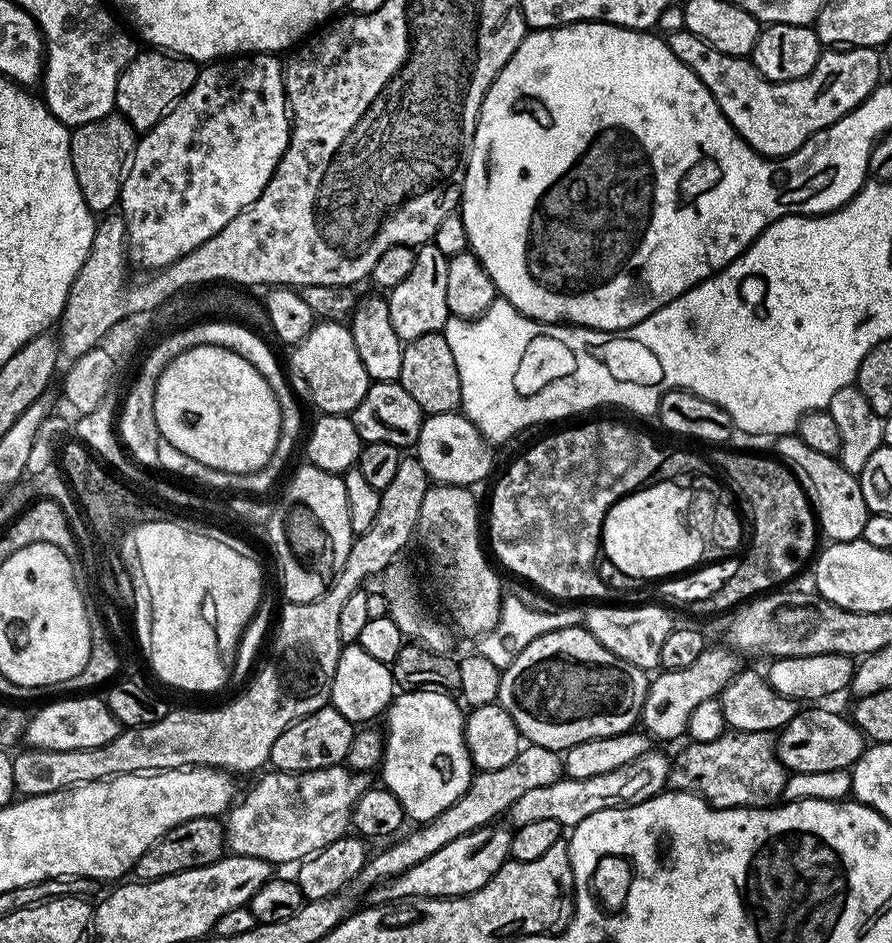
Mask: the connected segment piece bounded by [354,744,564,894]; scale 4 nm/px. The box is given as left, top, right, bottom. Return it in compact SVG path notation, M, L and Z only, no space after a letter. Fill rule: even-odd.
M537 744L521 747L514 762L502 766L502 770L477 771L472 777L472 785L464 791L462 798L458 798L458 802L446 806L446 810L442 810L442 814L438 814L438 818L421 823L417 827L420 829L410 833L409 836L401 835L399 838L393 839L389 843L393 844L385 852L380 852L377 856L375 853L358 874L354 888L364 894L379 884L401 876L406 870L418 866L418 862L430 858L430 854L442 850L442 846L446 846L446 842L454 842L454 838L462 838L462 834L470 834L474 830L499 821L496 819L507 814L514 806L514 802L518 802L518 798L522 798L522 794L527 794L529 790L534 790L538 786L550 786L561 780L563 776L564 761L561 753Z

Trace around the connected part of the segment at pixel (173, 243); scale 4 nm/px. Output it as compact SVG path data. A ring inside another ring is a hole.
M253 52L205 63L197 71L192 89L174 107L169 108L165 116L149 132L143 133L137 139L132 159L128 162L128 170L124 174L124 185L120 191L118 205L128 231L128 258L135 267L137 264L140 270L159 270L178 262L178 258L190 254L190 250L198 250L198 246L202 246L202 242L214 238L214 234L218 234L227 224L234 222L234 218L238 218L238 214L247 210L260 197L262 190L266 190L266 186L286 150L290 131L288 95L284 93L285 65L280 59L279 55L271 52Z

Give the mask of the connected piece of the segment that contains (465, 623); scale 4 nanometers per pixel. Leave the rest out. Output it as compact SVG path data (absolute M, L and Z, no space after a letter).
M433 483L426 490L426 498L422 498L422 510L420 511L418 522L416 523L416 536L418 537L418 541L420 540L421 546L424 547L425 554L428 555L428 572L432 575L432 588L440 595L440 600L444 603L444 608L448 611L449 618L452 619L453 625L451 624L451 627L453 629L455 629L454 627L461 628L466 635L472 636L472 638L479 638L483 634L491 631L495 624L499 622L502 593L500 594L500 580L496 577L497 569L495 567L492 569L491 566L488 565L489 557L486 555L485 545L484 548L480 545L480 536L482 540L482 528L480 532L480 508L476 505L476 496L472 492L475 491L473 491L471 487L463 488L462 486L454 486L453 484Z

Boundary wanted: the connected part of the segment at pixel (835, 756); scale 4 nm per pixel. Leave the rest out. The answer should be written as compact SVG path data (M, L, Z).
M808 706L805 710L797 711L794 719L787 726L781 728L776 742L776 753L785 769L793 772L821 772L822 770L851 769L866 747L866 737L847 715L839 716L836 712L824 708L828 706Z

